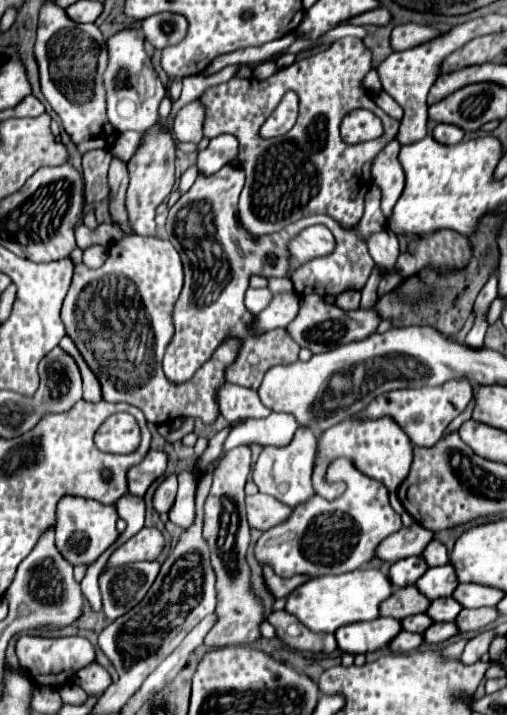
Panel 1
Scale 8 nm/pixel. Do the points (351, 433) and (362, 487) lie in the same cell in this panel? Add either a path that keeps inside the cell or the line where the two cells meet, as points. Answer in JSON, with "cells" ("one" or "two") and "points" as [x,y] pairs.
{"cells":"two","points":[[330,465],[334,459],[339,459],[340,457],[348,458],[360,473],[363,473],[366,477],[370,476],[376,481],[381,481],[389,492]]}

